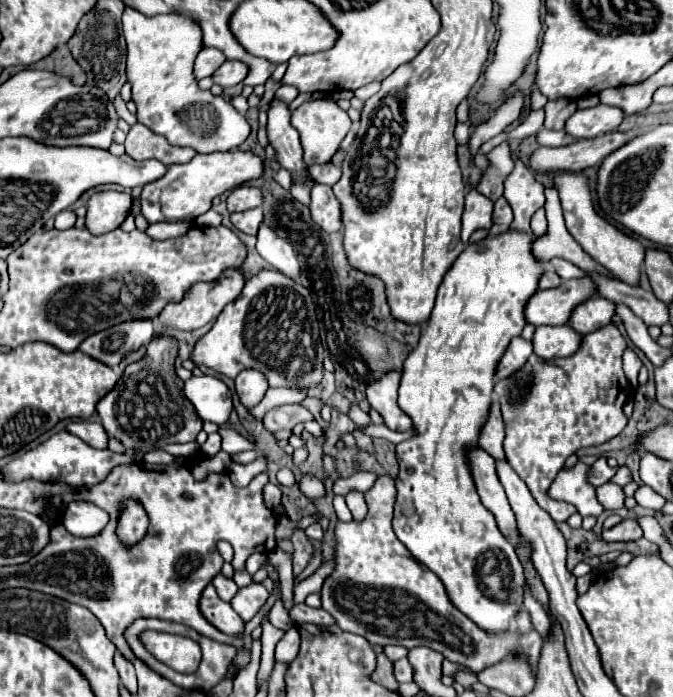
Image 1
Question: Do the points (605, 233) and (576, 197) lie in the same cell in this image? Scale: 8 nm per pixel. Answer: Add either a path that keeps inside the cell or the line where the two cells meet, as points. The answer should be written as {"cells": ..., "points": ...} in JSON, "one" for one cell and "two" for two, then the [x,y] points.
{"cells":"one","points":[[587,217]]}

